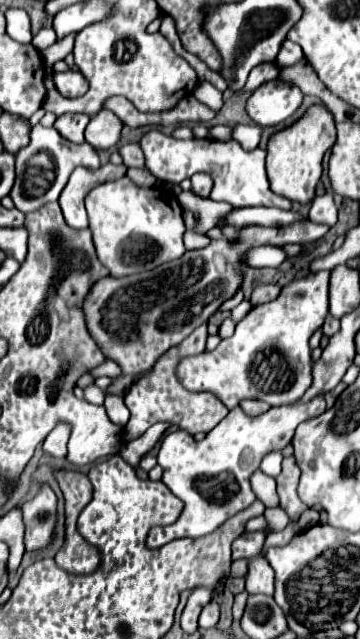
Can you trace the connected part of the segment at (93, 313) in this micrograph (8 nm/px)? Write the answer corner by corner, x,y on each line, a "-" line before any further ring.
305,221
305,225
287,225
287,227
249,227
249,229
241,229
239,231
239,241
235,245
227,243
227,241
211,241
205,249
195,249
195,251
185,251
183,257
169,261
165,265
159,265
153,271
145,271
145,273
137,273
137,275
129,275
129,277
105,277
101,281
97,281
97,285
93,285
93,289
89,291
89,297
85,299
85,315
89,321
89,333
93,333
93,339
97,341
97,345
101,347
101,351
105,353
107,359
113,359
119,363
119,367
123,369
123,375
113,379
111,387
107,389
107,393
115,393
115,395
125,395
127,389
133,381
133,377
137,373
149,371
155,361
171,347
179,345
183,339
187,339
199,325
207,323
209,317
221,307
223,301
231,299
235,295
235,291
241,285
241,263
243,263
243,255
249,247
255,245
287,245
287,243
313,243
317,239
321,239
323,235
329,233
329,225
319,225
319,223
309,223

